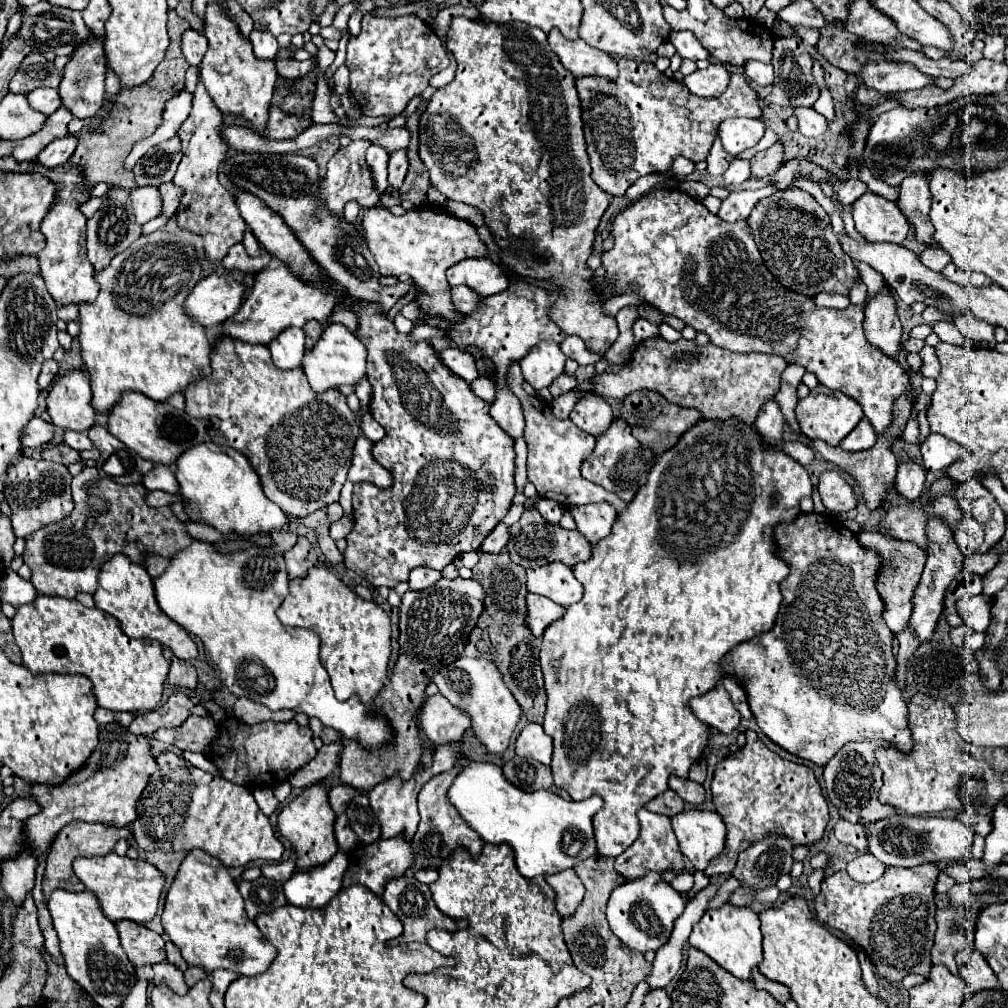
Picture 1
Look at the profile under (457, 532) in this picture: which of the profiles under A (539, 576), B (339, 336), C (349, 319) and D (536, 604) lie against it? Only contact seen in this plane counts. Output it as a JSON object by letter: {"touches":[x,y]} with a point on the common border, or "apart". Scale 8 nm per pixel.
{"A":"apart","B":{"touches":[366,350]},"C":{"touches":[356,316]},"D":"apart"}

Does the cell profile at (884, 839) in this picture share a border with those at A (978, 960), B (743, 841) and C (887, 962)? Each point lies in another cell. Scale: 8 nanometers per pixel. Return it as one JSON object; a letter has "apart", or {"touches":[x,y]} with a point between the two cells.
{"A":"apart","B":"apart","C":{"touches":[911,866]}}

